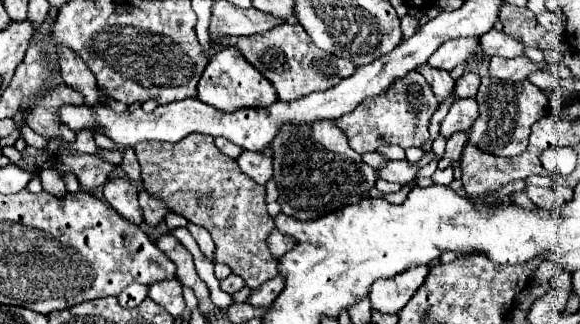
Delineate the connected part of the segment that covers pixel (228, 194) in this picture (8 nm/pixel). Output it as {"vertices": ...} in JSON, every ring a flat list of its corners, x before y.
{"vertices":[[189,134,175,144,145,140,135,144,135,154,147,192,167,202,171,212,209,230,217,246,215,260,229,264,231,270,245,280,247,288,255,290,277,276,275,258,265,242,275,230,273,216,267,212,267,190,243,174,237,162,213,144,211,136]]}

